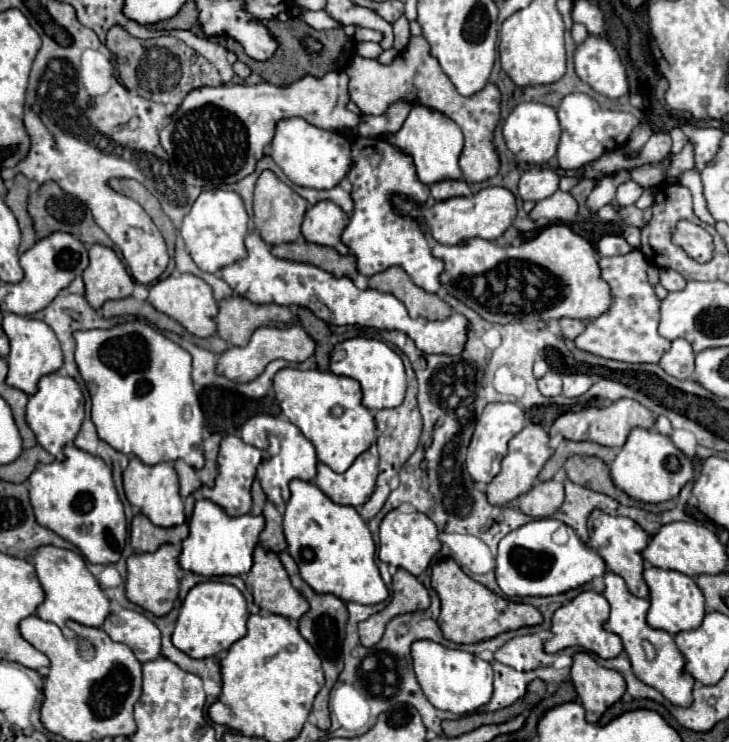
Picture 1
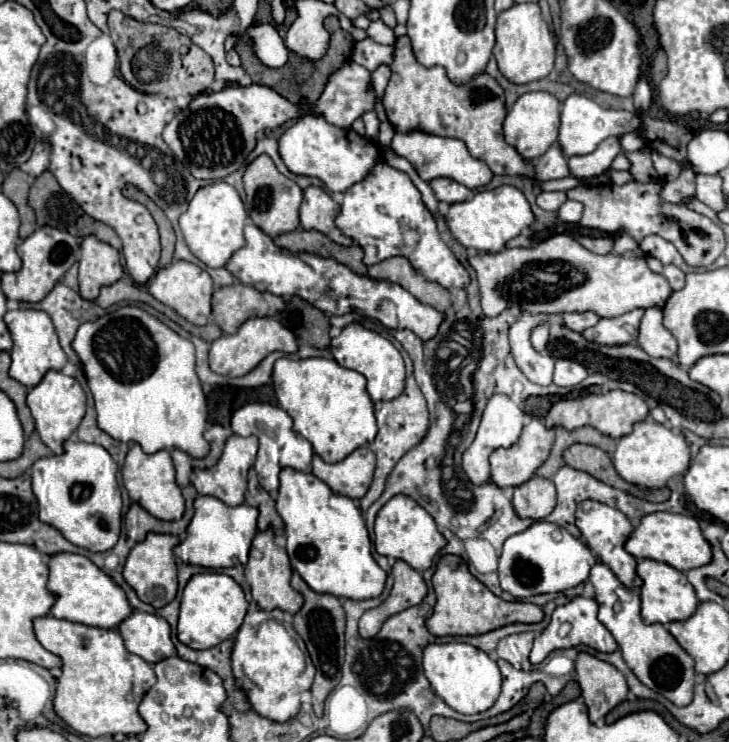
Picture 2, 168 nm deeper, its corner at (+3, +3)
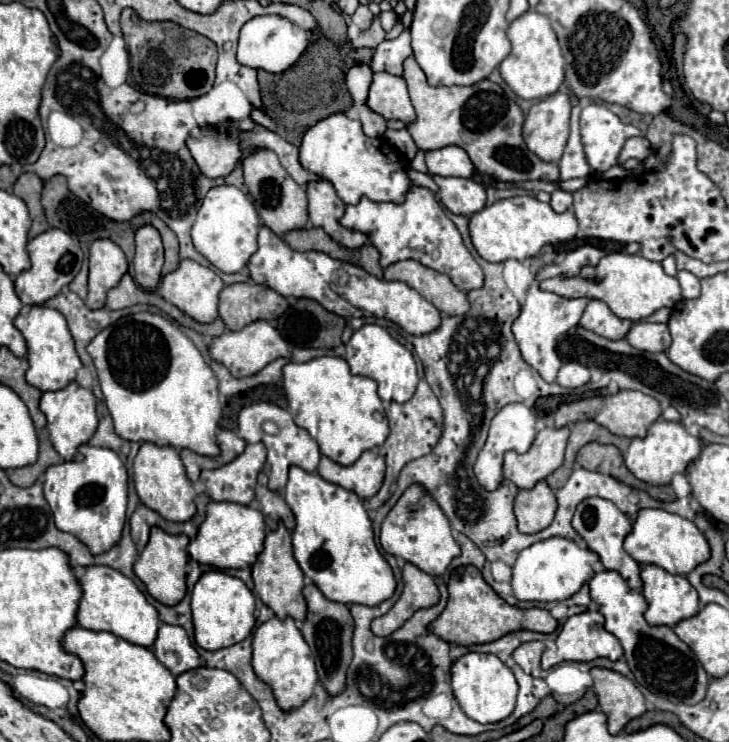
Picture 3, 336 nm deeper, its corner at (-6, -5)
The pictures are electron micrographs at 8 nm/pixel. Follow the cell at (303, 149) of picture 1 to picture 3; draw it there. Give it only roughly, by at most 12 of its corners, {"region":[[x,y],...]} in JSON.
{"region":[[331,114],[299,162],[345,204],[403,202],[411,184],[391,144]]}

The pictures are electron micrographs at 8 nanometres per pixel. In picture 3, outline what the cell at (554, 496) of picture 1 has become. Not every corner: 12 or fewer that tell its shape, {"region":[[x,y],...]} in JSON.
{"region":[[541,480],[515,498],[523,534],[547,528],[557,512],[553,490]]}

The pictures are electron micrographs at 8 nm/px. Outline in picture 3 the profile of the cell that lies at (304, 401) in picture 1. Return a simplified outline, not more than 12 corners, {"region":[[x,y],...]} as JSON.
{"region":[[343,358],[283,368],[295,422],[337,464],[389,436],[377,384]]}

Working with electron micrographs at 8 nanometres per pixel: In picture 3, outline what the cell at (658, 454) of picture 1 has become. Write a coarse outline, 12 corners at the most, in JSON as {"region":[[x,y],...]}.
{"region":[[657,420],[625,452],[629,472],[653,486],[699,458],[701,440]]}

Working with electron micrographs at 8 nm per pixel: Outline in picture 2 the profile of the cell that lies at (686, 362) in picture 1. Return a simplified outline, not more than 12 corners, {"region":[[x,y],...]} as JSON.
{"region":[[646,308],[638,346],[674,358],[678,344],[662,326],[662,310]]}

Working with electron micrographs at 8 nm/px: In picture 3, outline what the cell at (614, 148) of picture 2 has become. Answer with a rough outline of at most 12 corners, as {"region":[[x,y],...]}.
{"region":[[643,136],[625,142],[617,162],[645,160],[651,146]]}

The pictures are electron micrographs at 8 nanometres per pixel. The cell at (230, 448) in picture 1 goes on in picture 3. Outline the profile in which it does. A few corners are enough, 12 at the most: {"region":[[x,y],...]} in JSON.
{"region":[[263,442],[201,472],[205,494],[247,506],[265,464]]}

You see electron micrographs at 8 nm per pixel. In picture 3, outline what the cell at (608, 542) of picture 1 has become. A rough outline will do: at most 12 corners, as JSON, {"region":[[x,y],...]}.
{"region":[[587,498],[573,528],[637,592],[639,564],[623,550],[629,518],[609,500]]}

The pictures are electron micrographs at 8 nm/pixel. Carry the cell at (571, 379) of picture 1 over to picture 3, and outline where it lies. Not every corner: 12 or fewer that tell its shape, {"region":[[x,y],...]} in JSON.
{"region":[[567,362],[559,370],[557,384],[563,388],[585,386],[589,368]]}

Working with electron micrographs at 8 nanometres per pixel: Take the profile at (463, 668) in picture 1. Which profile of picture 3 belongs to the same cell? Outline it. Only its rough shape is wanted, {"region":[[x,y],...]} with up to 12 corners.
{"region":[[495,654],[451,664],[453,696],[479,724],[513,712],[517,682]]}

